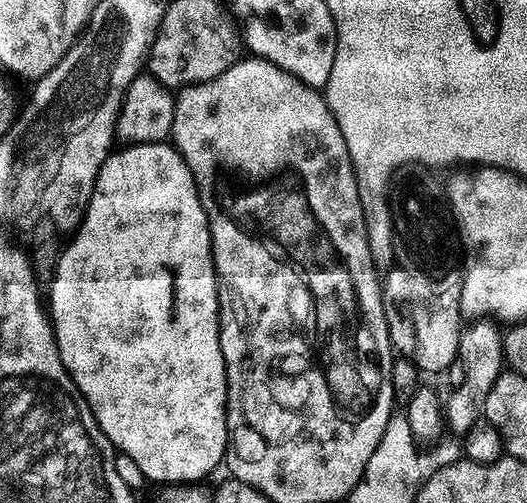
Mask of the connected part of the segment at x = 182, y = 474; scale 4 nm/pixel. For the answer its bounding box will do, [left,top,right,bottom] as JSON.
[47,143,229,485]

